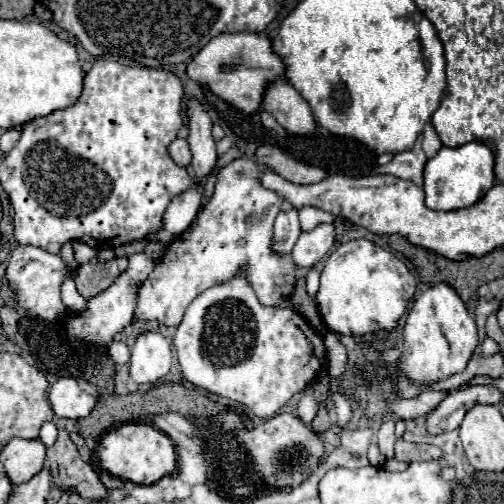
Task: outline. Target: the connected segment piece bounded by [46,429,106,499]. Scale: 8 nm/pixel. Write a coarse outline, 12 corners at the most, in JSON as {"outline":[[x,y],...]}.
{"outline":[[66,429],[48,449],[52,481],[86,499],[106,497],[96,469]]}

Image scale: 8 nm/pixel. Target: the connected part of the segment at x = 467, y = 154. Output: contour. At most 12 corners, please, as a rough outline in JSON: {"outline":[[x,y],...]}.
{"outline":[[442,147],[424,169],[426,205],[456,211],[494,187],[494,153]]}

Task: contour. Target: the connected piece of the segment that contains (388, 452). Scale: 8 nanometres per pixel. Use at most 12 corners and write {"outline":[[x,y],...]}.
{"outline":[[394,419],[378,429],[378,447],[388,459],[394,457]]}

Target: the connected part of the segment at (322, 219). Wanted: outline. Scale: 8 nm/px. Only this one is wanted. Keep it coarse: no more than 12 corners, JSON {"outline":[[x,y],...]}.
{"outline":[[302,207],[302,231],[312,231],[320,223],[344,221],[322,209]]}

